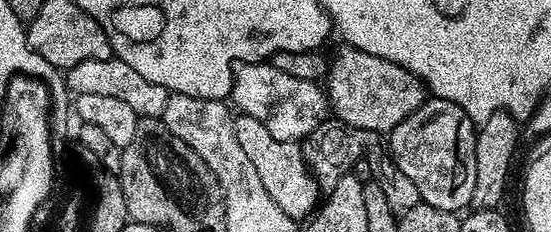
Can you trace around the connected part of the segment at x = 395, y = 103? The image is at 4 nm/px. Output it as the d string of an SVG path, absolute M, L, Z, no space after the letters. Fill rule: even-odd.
M342 46L329 61L329 71L324 77L324 91L328 108L341 123L360 130L388 134L408 114L412 114L428 98L428 89L417 76L388 58L376 58L359 48Z

